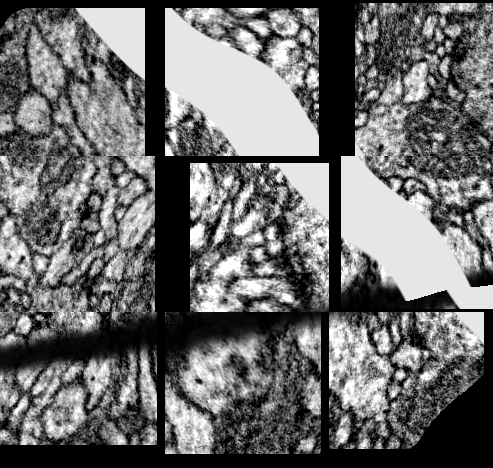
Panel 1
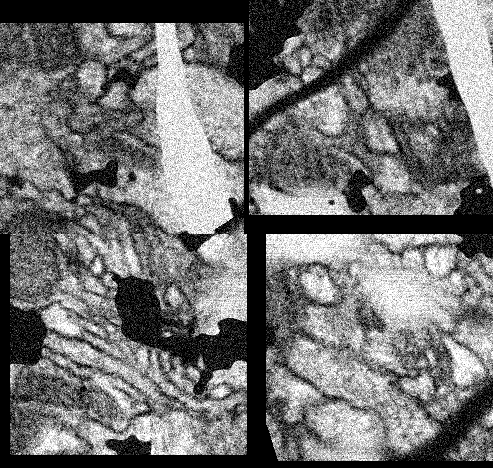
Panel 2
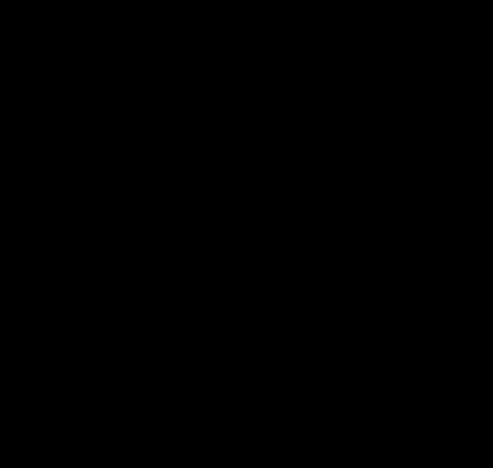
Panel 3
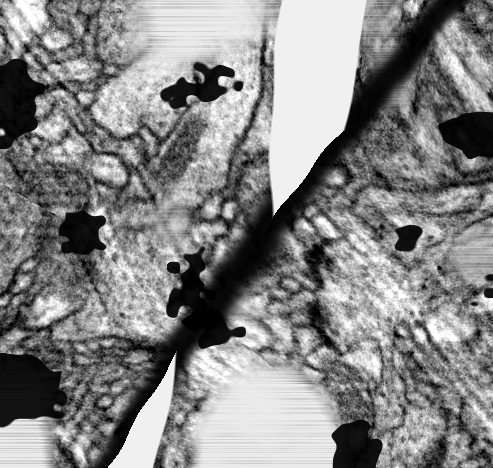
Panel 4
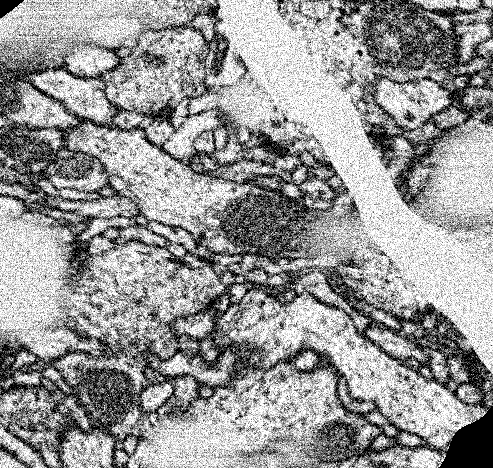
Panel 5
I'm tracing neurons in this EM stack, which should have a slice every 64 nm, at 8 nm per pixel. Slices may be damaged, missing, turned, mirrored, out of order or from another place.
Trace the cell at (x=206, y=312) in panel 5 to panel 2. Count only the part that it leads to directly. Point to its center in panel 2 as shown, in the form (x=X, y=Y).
(x=62, y=137)

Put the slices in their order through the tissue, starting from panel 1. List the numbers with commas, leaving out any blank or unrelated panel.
1, 4, 2, 5

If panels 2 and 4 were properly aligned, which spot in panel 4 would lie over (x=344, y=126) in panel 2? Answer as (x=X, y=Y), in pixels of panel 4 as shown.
(x=442, y=222)

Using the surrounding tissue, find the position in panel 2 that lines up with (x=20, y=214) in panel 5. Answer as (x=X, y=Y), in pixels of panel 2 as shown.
(x=87, y=327)

